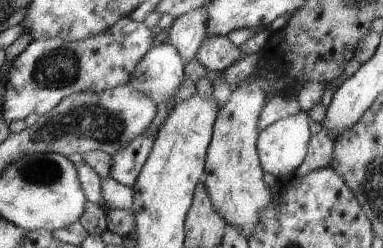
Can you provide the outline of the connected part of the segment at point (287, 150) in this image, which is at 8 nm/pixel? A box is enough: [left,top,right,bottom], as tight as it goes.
[257,112,316,179]

